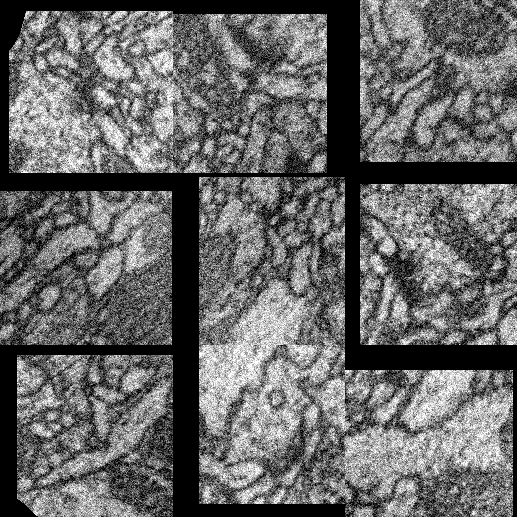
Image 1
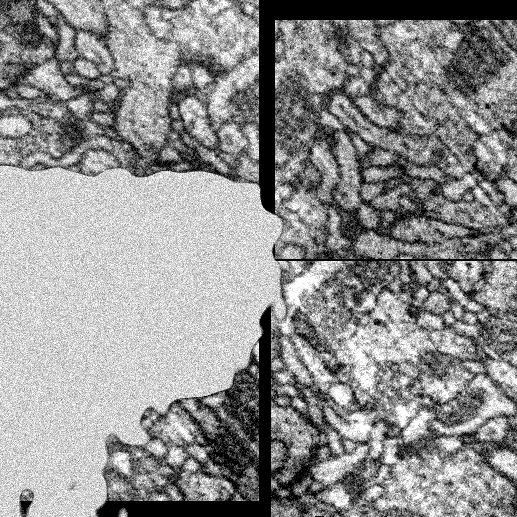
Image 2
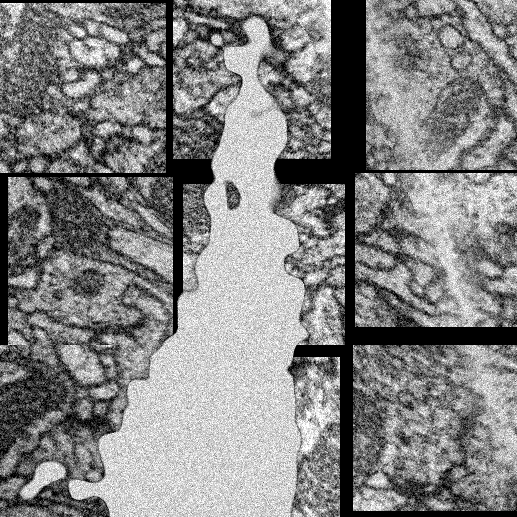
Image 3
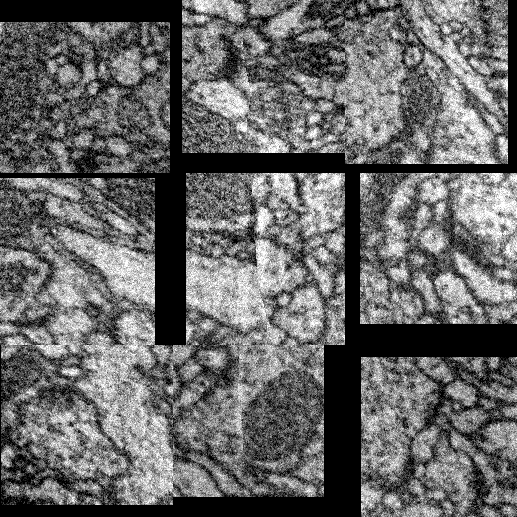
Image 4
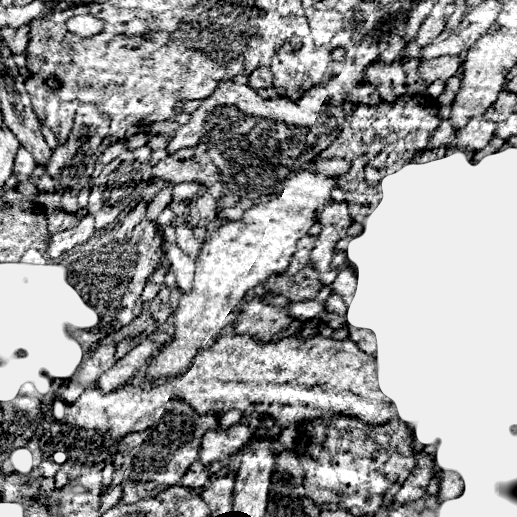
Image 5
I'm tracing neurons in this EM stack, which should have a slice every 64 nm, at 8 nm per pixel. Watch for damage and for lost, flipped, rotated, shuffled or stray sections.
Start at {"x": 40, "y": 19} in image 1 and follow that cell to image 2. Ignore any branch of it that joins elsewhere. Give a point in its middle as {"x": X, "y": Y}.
{"x": 337, "y": 495}

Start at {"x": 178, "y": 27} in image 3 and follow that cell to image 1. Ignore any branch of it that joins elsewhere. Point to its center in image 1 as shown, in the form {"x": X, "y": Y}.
{"x": 3, "y": 329}

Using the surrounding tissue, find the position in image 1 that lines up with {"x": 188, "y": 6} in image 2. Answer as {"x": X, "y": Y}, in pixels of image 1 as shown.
{"x": 424, "y": 514}

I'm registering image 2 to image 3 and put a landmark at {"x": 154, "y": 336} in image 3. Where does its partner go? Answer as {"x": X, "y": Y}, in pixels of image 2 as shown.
{"x": 153, "y": 151}

